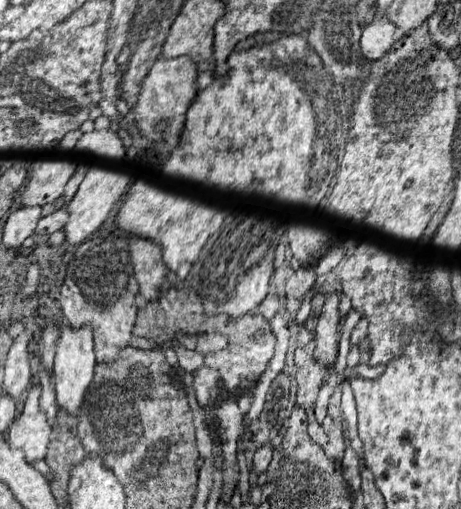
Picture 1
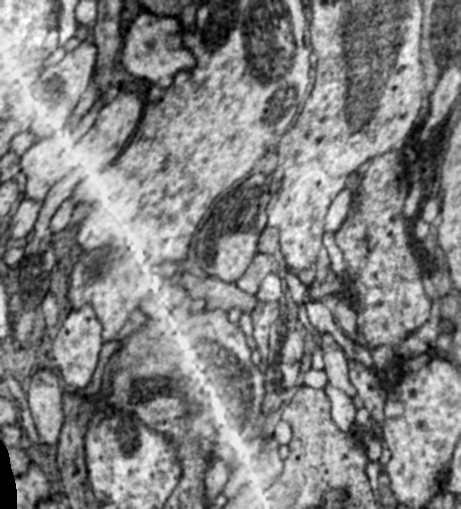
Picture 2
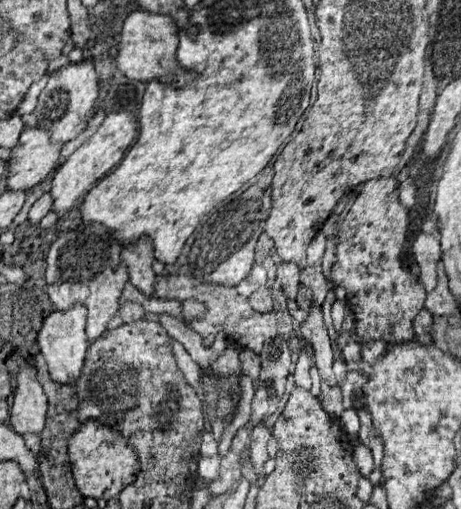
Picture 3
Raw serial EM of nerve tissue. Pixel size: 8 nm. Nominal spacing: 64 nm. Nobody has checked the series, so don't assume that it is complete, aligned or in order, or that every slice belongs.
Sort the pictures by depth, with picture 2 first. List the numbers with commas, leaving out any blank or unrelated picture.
2, 3, 1

